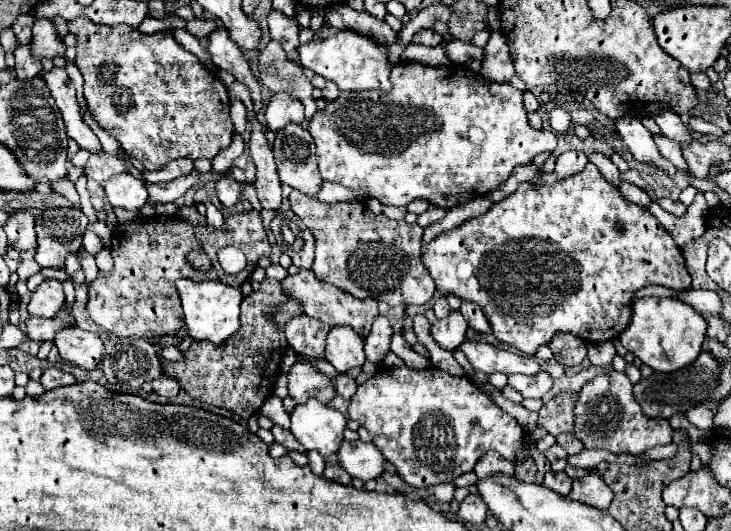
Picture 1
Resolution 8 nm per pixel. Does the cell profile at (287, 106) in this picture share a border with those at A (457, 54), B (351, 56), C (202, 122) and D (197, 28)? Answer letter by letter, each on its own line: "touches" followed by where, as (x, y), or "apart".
A: apart
B: apart
C: apart
D: apart

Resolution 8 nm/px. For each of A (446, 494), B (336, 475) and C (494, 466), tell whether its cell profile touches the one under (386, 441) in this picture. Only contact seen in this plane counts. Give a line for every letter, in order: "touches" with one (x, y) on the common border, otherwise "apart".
A: touches (441, 482)
B: apart
C: touches (497, 454)

